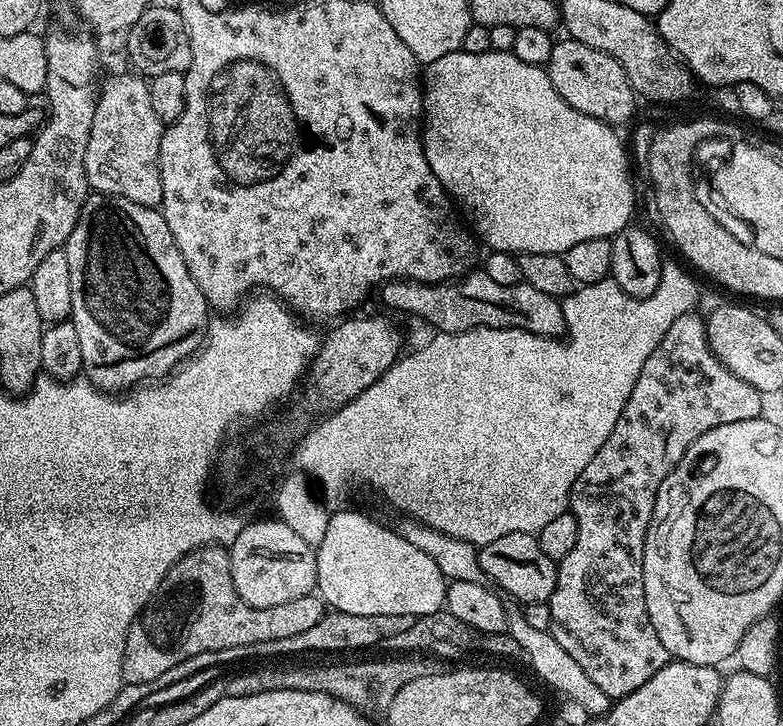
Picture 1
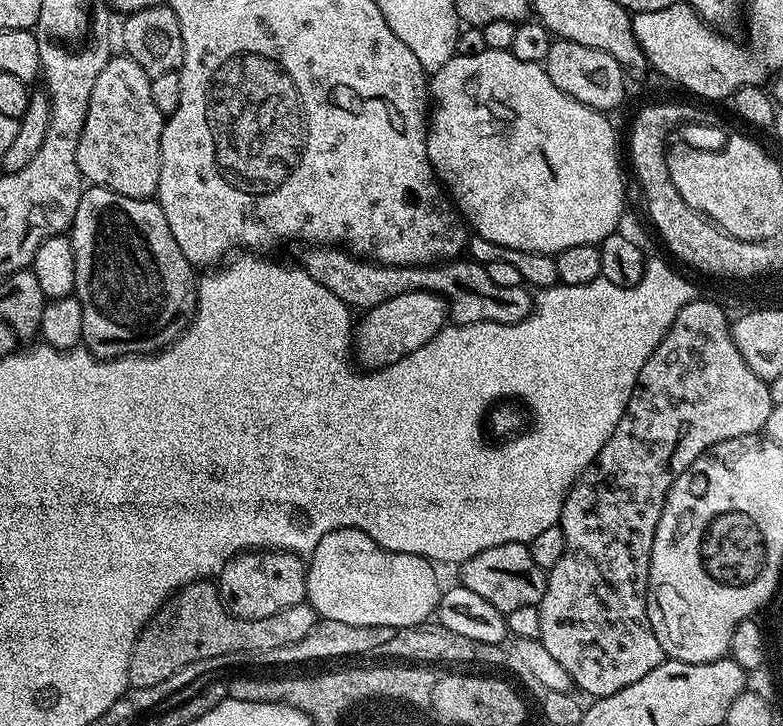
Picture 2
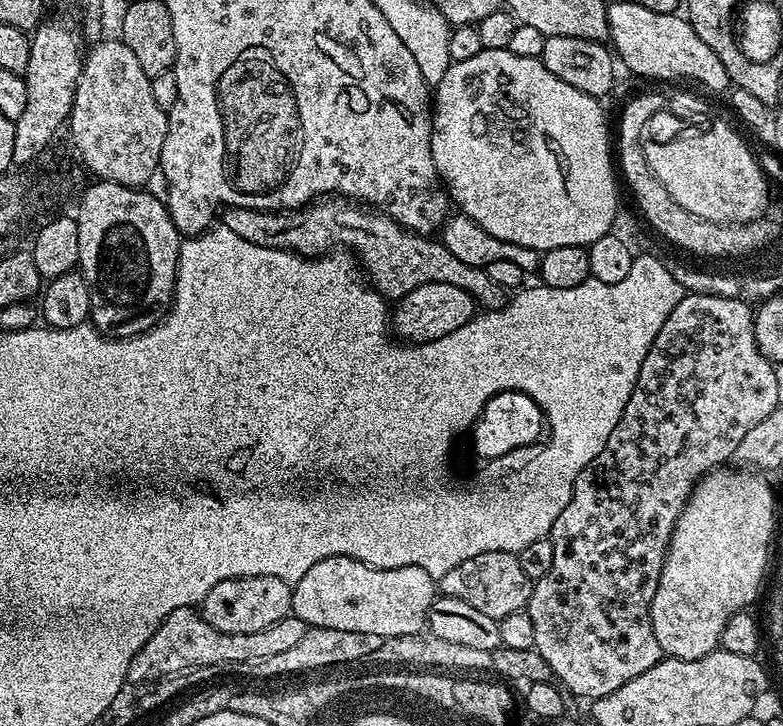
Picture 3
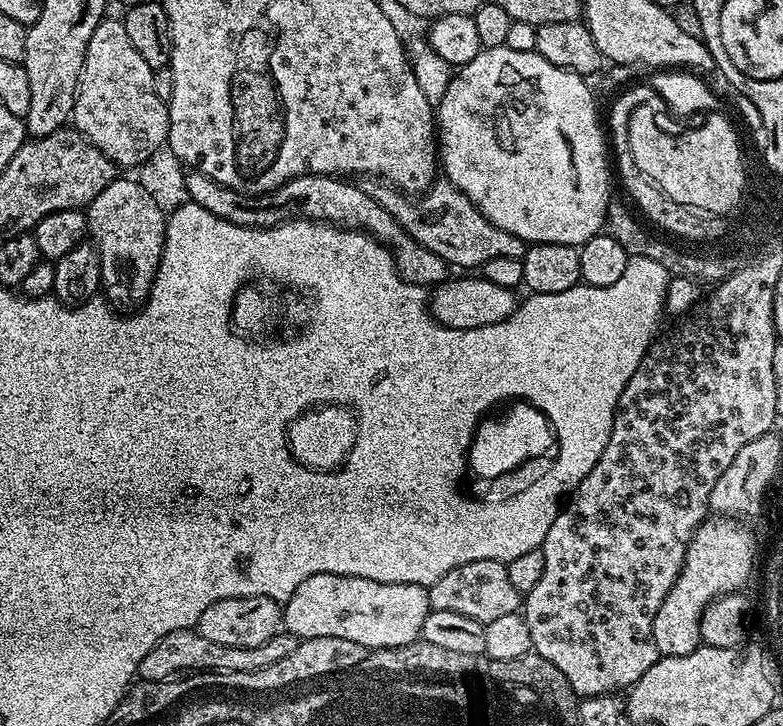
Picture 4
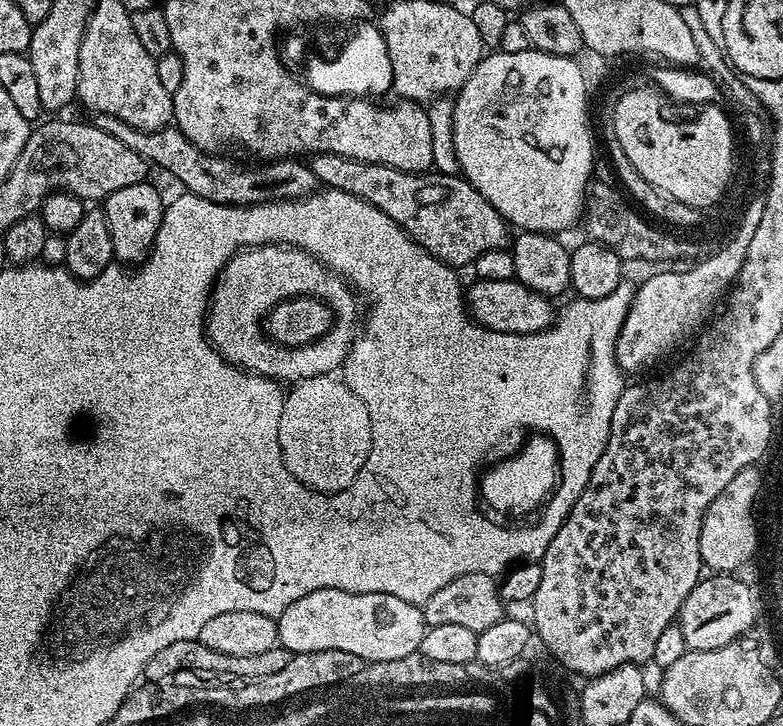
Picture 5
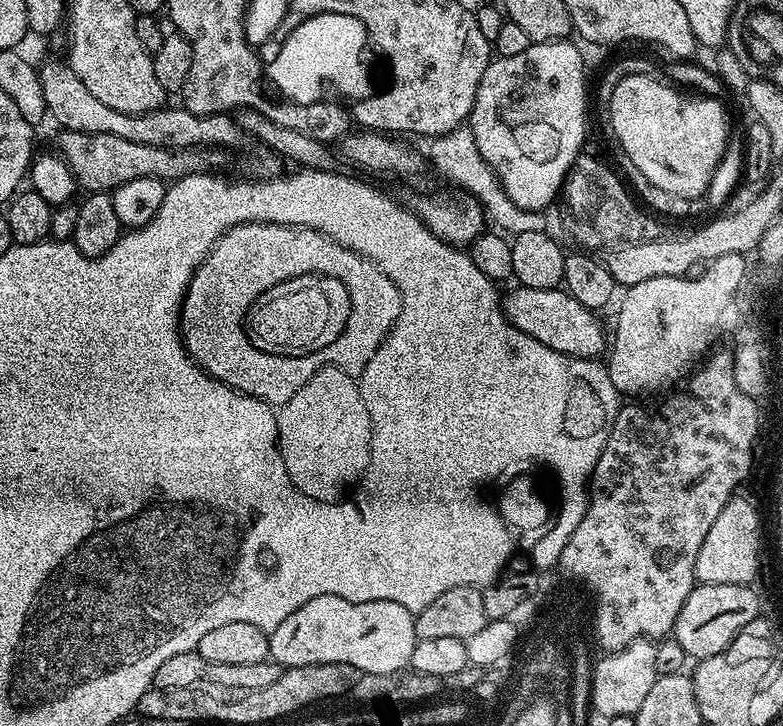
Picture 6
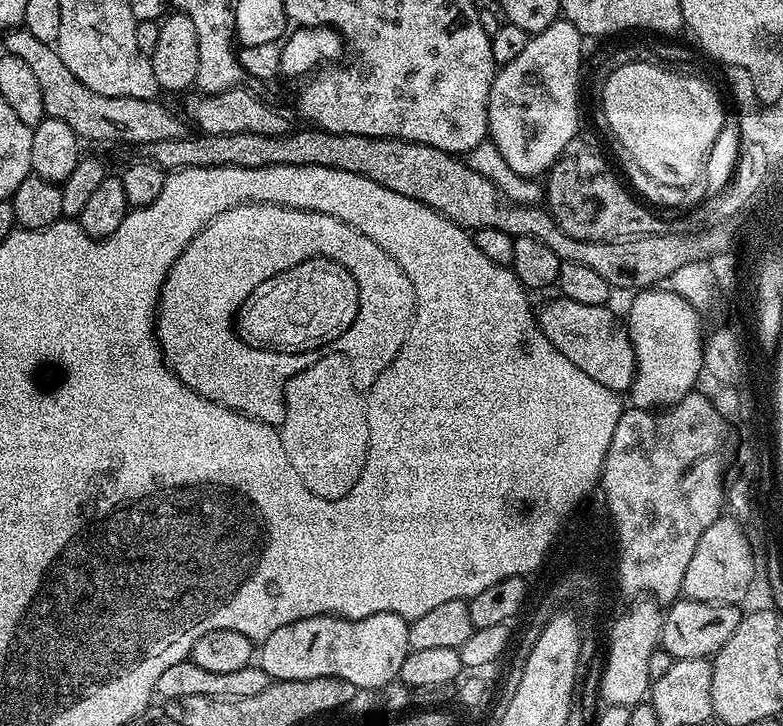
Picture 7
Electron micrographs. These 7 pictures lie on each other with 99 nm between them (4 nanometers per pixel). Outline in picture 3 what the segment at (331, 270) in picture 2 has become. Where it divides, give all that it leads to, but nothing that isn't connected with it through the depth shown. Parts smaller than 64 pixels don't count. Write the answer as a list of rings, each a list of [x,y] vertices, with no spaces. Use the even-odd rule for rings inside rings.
[[[328,194],[317,198],[311,204],[295,210],[269,210],[259,212],[257,208],[225,207],[222,212],[223,227],[234,230],[238,238],[246,238],[246,242],[254,242],[263,250],[282,250],[296,256],[315,258],[333,250],[347,250],[358,261],[367,283],[375,288],[381,296],[389,301],[398,302],[410,290],[418,286],[426,286],[426,282],[450,282],[450,286],[459,286],[476,299],[477,305],[484,310],[495,310],[504,307],[506,303],[506,289],[485,274],[482,268],[466,266],[455,254],[446,250],[443,239],[433,238],[428,234],[417,234],[402,227],[398,221],[392,219],[387,212],[377,210],[372,206],[365,206],[349,197],[339,194]]]

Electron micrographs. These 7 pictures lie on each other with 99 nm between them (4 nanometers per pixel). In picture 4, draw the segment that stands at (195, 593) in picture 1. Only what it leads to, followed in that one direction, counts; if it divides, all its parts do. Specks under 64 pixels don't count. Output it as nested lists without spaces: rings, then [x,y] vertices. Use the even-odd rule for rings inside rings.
[[[180,628],[163,636],[154,646],[154,650],[150,650],[146,658],[142,658],[138,676],[142,680],[166,680],[177,674],[194,671],[262,670],[262,666],[271,666],[285,658],[286,654],[290,654],[290,650],[294,650],[297,642],[297,637],[289,636],[287,631],[281,630],[274,638],[270,638],[270,642],[262,642],[262,646],[227,648],[210,642],[210,638],[202,638],[200,632],[191,628]]]

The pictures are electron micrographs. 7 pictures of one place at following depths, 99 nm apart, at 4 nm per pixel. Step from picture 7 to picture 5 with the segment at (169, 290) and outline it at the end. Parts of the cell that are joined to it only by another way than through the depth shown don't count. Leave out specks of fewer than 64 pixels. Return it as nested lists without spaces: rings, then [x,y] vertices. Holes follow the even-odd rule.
[[[256,244],[253,248],[241,248],[224,263],[224,269],[212,286],[208,302],[208,340],[216,352],[231,364],[284,386],[293,386],[315,376],[335,373],[338,364],[337,361],[336,364],[332,361],[331,351],[282,348],[265,336],[262,327],[264,317],[275,304],[281,304],[283,300],[295,296],[317,296],[334,310],[335,318],[340,321],[340,345],[335,348],[334,356],[337,356],[337,361],[344,361],[358,335],[356,319],[359,316],[361,319],[361,305],[359,308],[352,301],[354,292],[348,281],[342,279],[337,272],[332,272],[309,252],[293,248],[290,244]]]

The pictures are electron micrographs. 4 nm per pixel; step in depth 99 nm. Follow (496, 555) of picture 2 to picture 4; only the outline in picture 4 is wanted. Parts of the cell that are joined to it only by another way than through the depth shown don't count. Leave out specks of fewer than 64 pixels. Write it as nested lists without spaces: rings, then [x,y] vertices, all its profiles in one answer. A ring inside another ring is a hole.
[[[502,560],[462,562],[462,566],[446,570],[438,582],[427,585],[427,590],[429,609],[454,610],[454,614],[466,614],[466,618],[474,618],[482,625],[494,622],[494,618],[502,618],[505,614],[520,612],[522,608],[522,594],[514,590],[507,563]]]

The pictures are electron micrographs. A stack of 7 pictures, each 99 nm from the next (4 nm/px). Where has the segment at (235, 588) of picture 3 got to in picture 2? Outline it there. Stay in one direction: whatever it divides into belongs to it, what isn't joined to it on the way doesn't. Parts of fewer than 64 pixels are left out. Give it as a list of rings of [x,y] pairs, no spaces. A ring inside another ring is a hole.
[[[249,550],[242,552],[233,560],[229,560],[228,563],[225,564],[224,569],[218,574],[220,601],[224,604],[224,608],[232,616],[246,618],[247,620],[270,618],[270,614],[278,614],[290,606],[305,603],[305,575],[305,561],[294,552],[274,552],[271,550]]]

